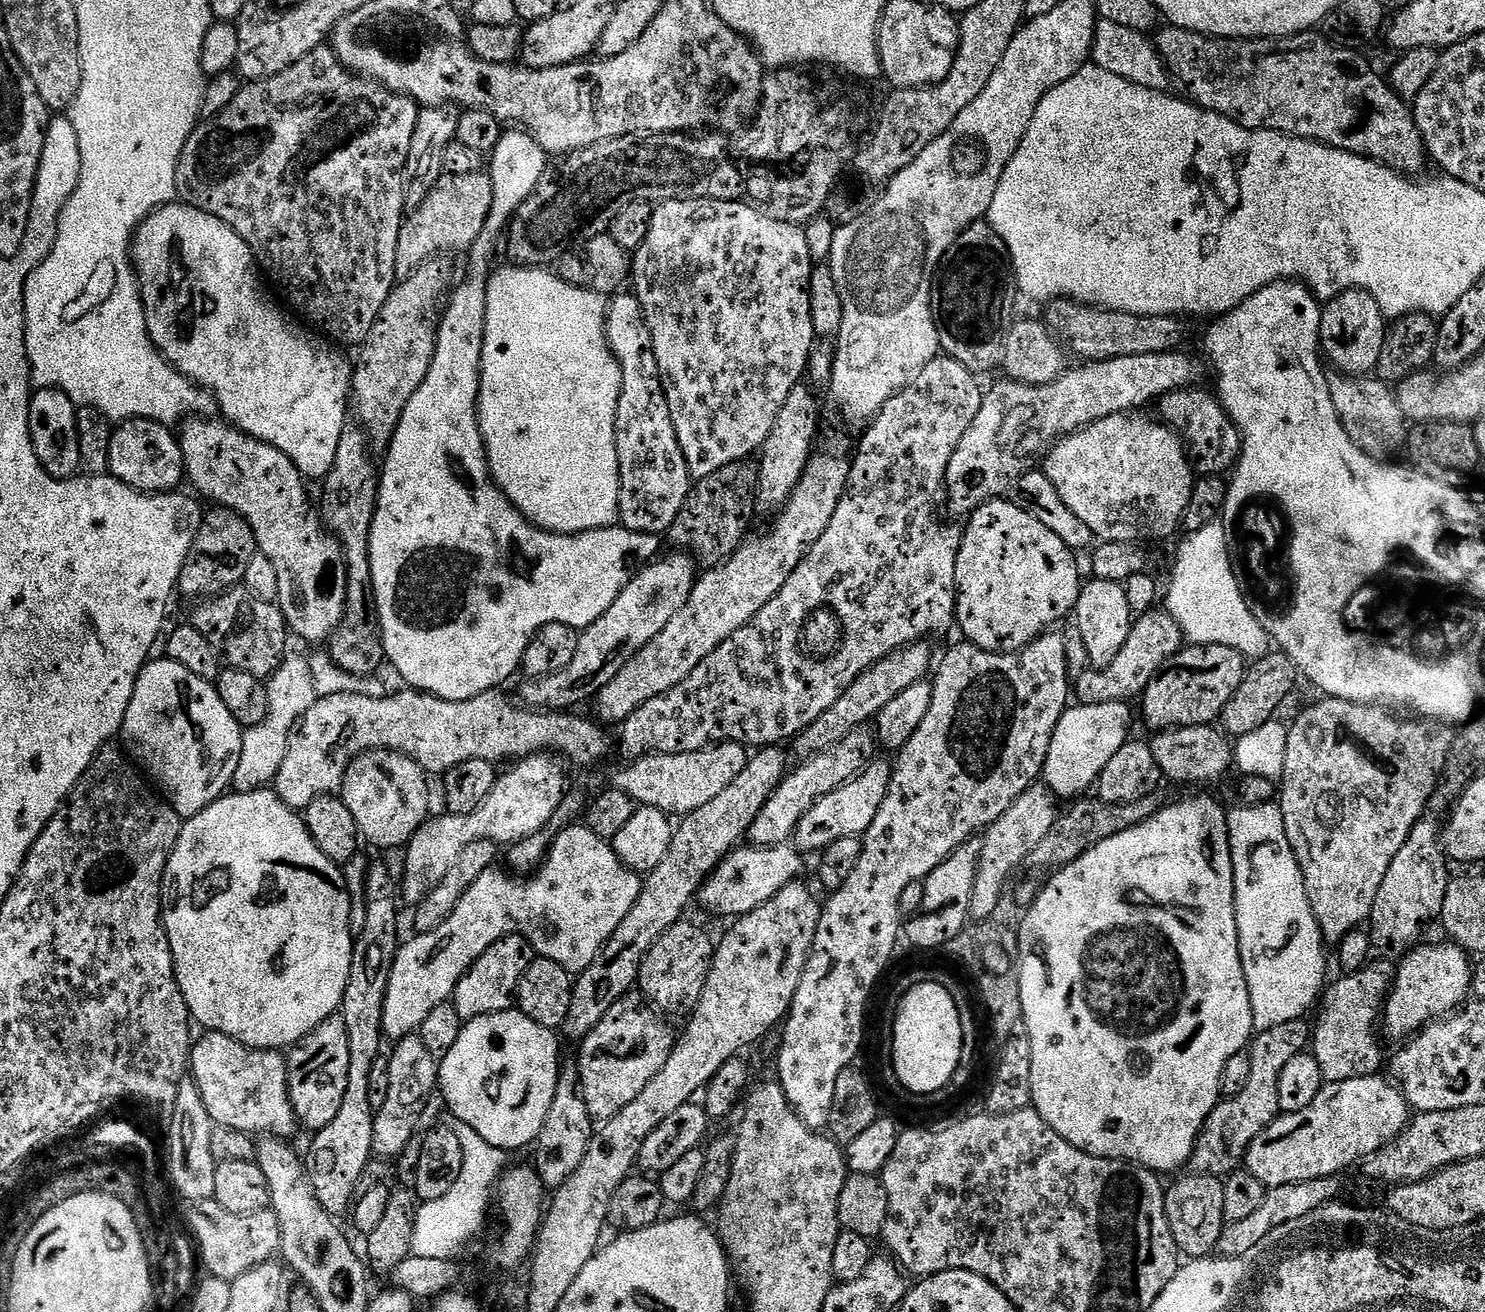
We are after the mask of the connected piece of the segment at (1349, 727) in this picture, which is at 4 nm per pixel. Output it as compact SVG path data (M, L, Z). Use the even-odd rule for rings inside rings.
M1320 698L1317 704L1312 704L1296 721L1291 721L1288 729L1288 745L1286 746L1286 762L1282 775L1282 787L1278 792L1278 807L1284 815L1286 832L1292 843L1294 854L1300 863L1304 875L1304 885L1312 903L1316 920L1320 924L1320 932L1329 945L1339 945L1344 936L1351 931L1359 929L1369 919L1378 890L1382 887L1382 880L1390 869L1390 864L1398 855L1398 850L1405 845L1411 831L1420 818L1422 818L1431 795L1439 785L1447 759L1450 758L1452 743L1457 733L1448 728L1447 723L1431 718L1408 718L1403 720L1400 716L1391 716L1387 707L1378 704L1359 704L1353 700L1337 700L1335 698Z

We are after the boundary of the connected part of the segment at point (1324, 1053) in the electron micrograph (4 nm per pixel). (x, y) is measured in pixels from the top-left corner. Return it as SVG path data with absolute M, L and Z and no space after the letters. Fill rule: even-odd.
M1365 966L1363 969L1356 972L1345 973L1341 975L1342 978L1338 979L1333 985L1332 983L1327 987L1325 991L1322 1005L1322 1012L1318 1018L1318 1022L1315 1024L1312 1030L1312 1055L1315 1057L1316 1061L1319 1064L1319 1068L1322 1070L1323 1078L1327 1083L1332 1083L1334 1081L1348 1081L1350 1078L1358 1078L1364 1076L1373 1076L1377 1075L1381 1069L1382 1064L1382 1050L1378 1044L1378 1038L1376 1036L1376 1028L1378 1032L1378 1023L1382 1014L1383 1003L1387 999L1387 995L1392 986L1392 976L1391 973L1384 972L1380 968L1372 968L1373 966Z

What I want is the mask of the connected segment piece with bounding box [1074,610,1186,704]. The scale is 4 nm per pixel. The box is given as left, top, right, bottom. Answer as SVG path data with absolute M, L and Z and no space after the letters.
M1149 610L1135 617L1129 637L1126 638L1112 664L1105 668L1088 670L1083 677L1075 681L1074 696L1079 703L1134 701L1135 696L1137 699L1143 693L1167 660L1180 651L1186 637L1181 631L1179 621L1167 610L1156 611Z

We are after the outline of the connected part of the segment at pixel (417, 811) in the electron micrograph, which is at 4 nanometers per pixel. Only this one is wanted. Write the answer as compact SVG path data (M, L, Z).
M388 748L368 749L352 756L346 765L340 787L340 796L350 810L359 830L359 835L380 848L405 847L422 823L429 817L430 800L426 794L426 776L413 759Z

